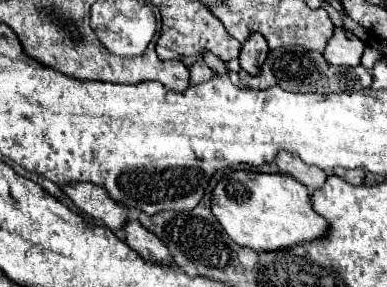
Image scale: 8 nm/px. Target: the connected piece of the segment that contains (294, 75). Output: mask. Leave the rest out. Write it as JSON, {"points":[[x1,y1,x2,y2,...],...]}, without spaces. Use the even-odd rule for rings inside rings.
{"points":[[301,47,271,49,257,75,249,75,247,71,239,69,239,79,245,87,253,87,253,89,267,89,267,87,279,85,281,89,293,91,293,93,323,93,323,95,371,87,371,73,363,65,359,65,359,67,335,67,335,65,327,63,321,53,307,51]]}

